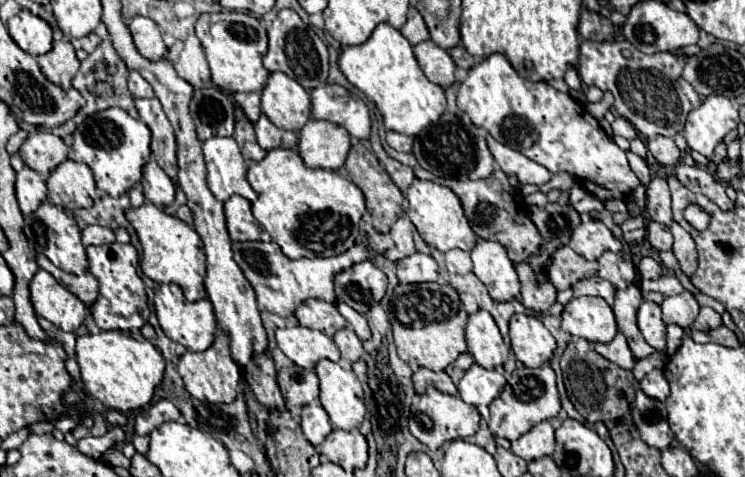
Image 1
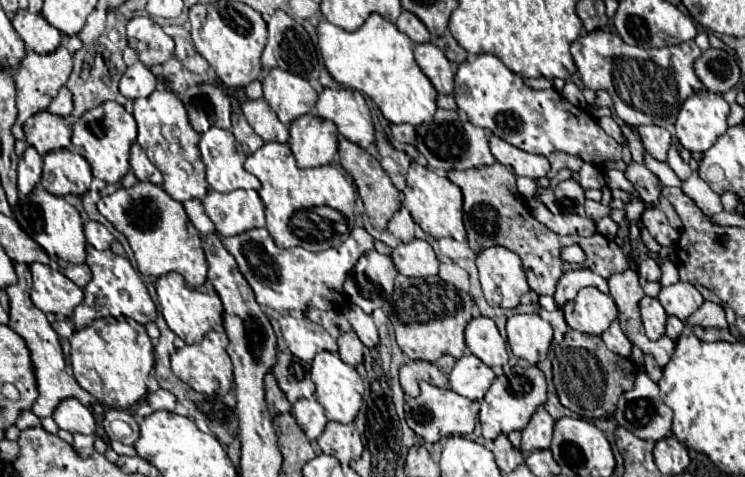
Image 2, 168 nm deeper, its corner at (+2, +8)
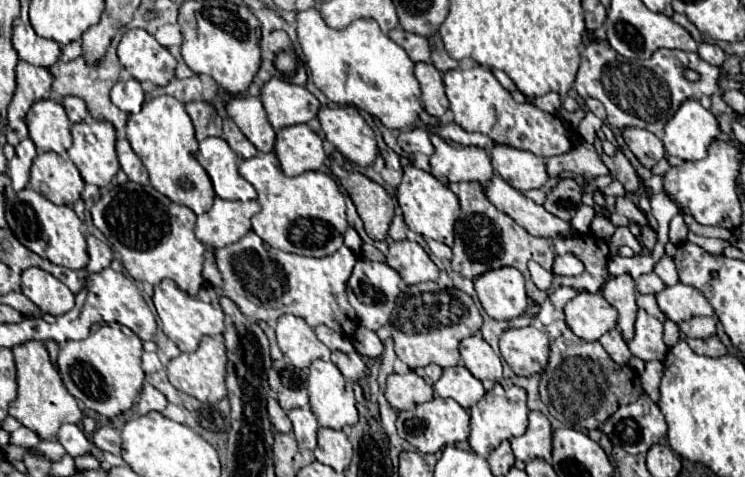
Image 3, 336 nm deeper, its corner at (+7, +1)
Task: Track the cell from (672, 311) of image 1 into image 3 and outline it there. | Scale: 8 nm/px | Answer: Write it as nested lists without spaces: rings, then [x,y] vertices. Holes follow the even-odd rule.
[[[676,284],[656,294],[656,302],[666,318],[680,324],[694,316],[714,316],[710,302],[692,286]]]

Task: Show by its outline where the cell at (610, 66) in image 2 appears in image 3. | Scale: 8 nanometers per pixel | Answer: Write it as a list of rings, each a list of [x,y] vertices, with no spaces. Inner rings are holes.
[[[592,40],[582,48],[582,60],[580,70],[576,76],[576,90],[582,98],[592,96],[598,98],[606,112],[608,112],[608,124],[612,128],[644,128],[654,132],[658,138],[664,134],[666,122],[676,114],[680,104],[688,98],[698,100],[702,94],[712,96],[718,92],[718,78],[720,68],[710,66],[704,62],[696,52],[684,52],[684,50],[658,50],[650,60],[626,60],[616,50],[610,48],[604,40]],[[696,70],[700,74],[698,82],[690,82],[684,72]]]

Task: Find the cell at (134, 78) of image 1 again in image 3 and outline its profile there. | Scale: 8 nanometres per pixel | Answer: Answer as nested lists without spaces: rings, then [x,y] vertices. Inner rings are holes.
[[[136,78],[120,80],[114,84],[110,98],[120,110],[132,114],[132,112],[140,112],[142,102],[144,102],[144,90]]]

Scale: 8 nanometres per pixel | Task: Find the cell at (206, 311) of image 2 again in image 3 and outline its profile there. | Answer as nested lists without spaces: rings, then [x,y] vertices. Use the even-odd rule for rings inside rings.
[[[162,280],[154,288],[152,300],[154,300],[158,316],[162,320],[162,332],[182,352],[194,352],[198,348],[198,342],[202,336],[218,336],[224,332],[222,308],[220,308],[218,294],[212,286],[202,286],[198,294],[192,298],[184,290],[180,290],[172,280]]]

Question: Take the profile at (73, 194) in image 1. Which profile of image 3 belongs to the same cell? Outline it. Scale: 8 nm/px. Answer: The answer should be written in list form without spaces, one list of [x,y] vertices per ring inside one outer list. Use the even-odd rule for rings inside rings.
[[[40,152],[32,164],[30,188],[54,204],[74,204],[80,198],[84,180],[72,160],[56,152]]]

